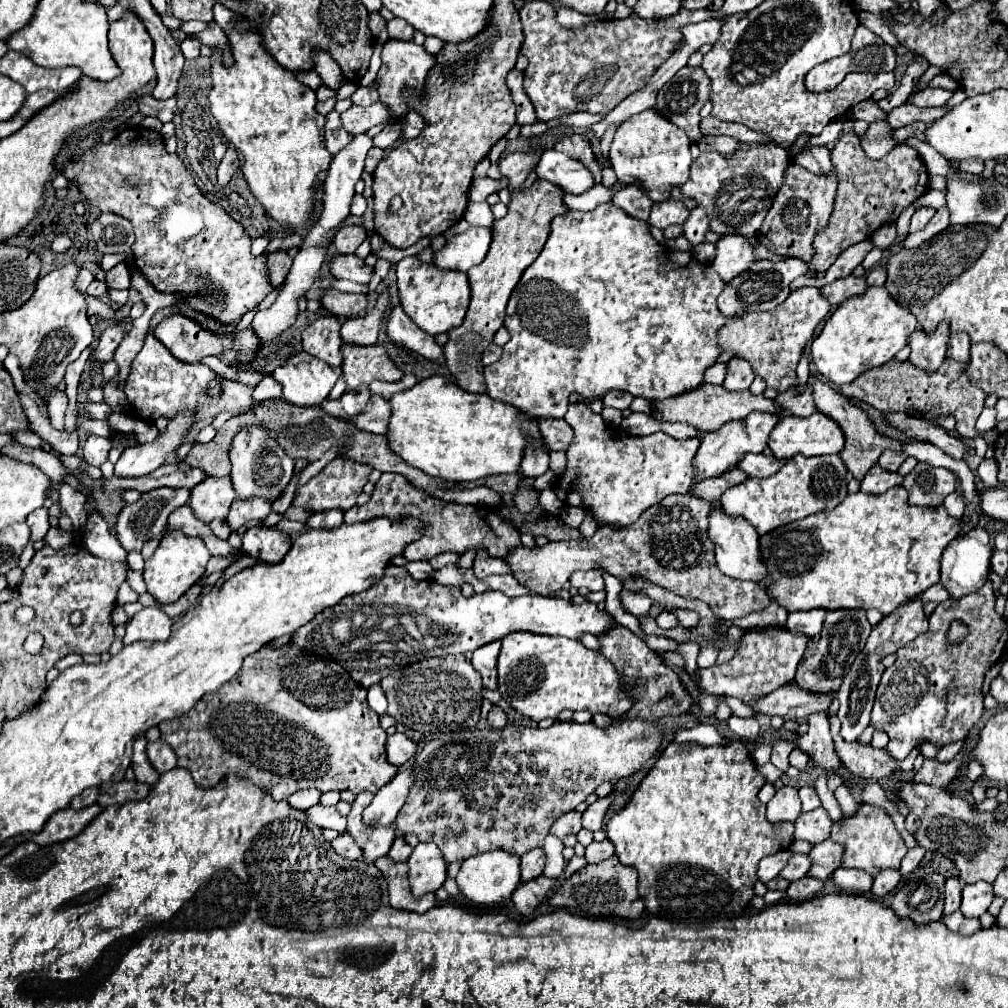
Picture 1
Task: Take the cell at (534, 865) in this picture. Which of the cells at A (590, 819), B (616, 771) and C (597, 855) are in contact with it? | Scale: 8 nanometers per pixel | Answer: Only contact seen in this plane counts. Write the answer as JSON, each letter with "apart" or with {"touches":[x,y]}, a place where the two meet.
{"A":"apart","B":{"touches":[529,850]},"C":"apart"}

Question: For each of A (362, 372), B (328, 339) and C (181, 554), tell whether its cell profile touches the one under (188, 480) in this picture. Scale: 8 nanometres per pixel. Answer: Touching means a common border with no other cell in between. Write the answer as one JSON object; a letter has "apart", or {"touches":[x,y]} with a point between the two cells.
{"A":"apart","B":"apart","C":"apart"}

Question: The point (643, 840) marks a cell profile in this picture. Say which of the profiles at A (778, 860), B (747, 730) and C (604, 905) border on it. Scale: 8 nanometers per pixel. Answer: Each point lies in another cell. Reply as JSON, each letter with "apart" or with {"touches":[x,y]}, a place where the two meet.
{"A":{"touches":[762,858]},"B":{"touches":[742,740]},"C":{"touches":[637,880]}}

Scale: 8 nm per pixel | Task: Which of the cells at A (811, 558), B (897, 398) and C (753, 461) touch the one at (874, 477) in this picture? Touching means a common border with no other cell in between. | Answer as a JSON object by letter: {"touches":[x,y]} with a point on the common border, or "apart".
{"A":{"touches":[880,493]},"B":"apart","C":"apart"}

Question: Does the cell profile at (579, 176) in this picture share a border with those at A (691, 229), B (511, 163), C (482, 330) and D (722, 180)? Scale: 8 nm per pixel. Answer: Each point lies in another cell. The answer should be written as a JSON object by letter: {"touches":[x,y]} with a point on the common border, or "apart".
{"A":"apart","B":{"touches":[538,159]},"C":{"touches":[551,182]},"D":"apart"}

